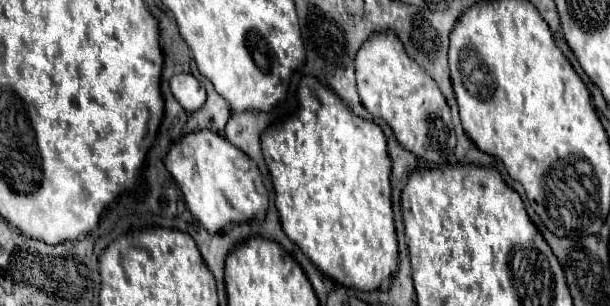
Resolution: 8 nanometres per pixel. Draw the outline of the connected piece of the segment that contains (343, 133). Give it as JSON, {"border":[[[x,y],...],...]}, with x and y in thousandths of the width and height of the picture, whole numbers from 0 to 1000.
{"border":[[[500,252],[484,376],[431,435],[428,487],[451,605],[464,755],[510,859],[562,938],[621,944],[654,879],[641,683],[641,520],[621,408],[585,382],[559,324]]]}

